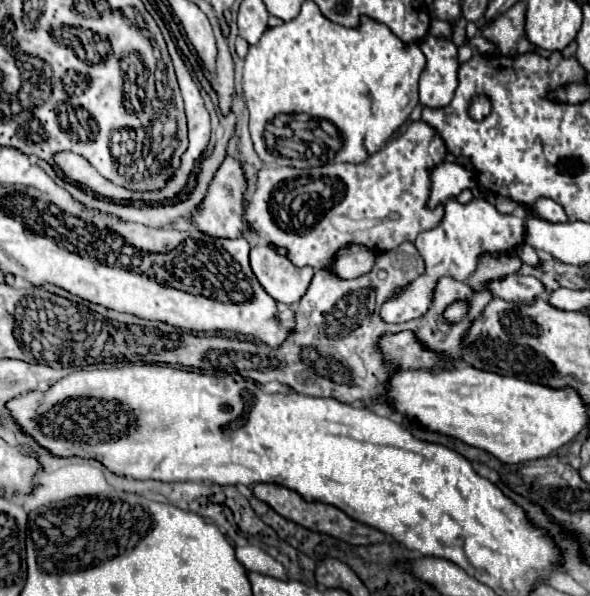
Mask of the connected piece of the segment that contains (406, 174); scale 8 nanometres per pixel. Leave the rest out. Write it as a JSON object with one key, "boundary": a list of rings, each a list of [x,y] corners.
{"boundary":[[[422,120],[412,122],[400,138],[390,140],[378,154],[362,164],[326,164],[320,168],[282,168],[264,166],[258,170],[256,190],[246,198],[244,220],[256,238],[268,246],[286,248],[294,266],[312,266],[314,270],[332,264],[332,256],[350,244],[362,244],[374,252],[388,252],[402,242],[414,242],[418,232],[430,230],[442,220],[442,208],[428,208],[430,168],[444,162],[446,146],[442,138]]]}

